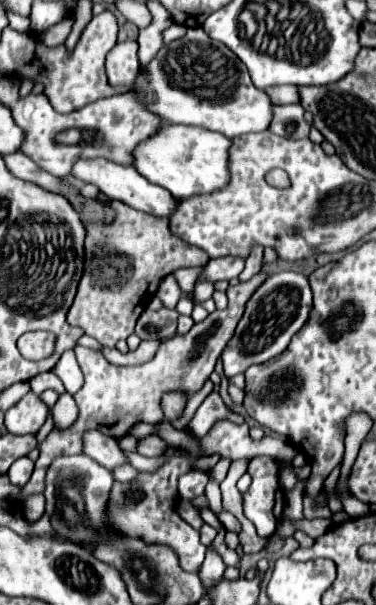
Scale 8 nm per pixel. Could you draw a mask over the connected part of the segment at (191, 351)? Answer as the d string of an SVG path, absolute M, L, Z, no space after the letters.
M258 272L252 280L244 284L236 284L236 288L228 288L228 308L226 310L214 310L204 322L194 324L192 330L184 336L174 336L168 340L162 340L158 346L158 352L152 360L140 364L140 366L114 366L110 364L102 352L76 346L76 360L78 366L84 372L84 386L74 394L76 404L80 408L78 420L66 428L66 430L52 430L48 438L40 444L40 452L35 462L32 476L23 487L18 500L30 494L40 494L44 492L44 474L48 464L58 456L58 454L82 454L82 434L84 430L104 430L104 434L112 438L120 438L128 434L128 430L136 422L148 422L148 424L158 424L164 420L162 408L160 408L160 398L164 392L170 390L182 390L186 394L194 394L204 386L204 380L210 378L214 372L214 366L234 336L236 324L240 322L244 314L244 306L250 300L250 296L256 292L256 288L268 278L266 272Z

